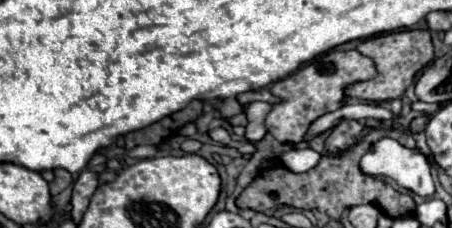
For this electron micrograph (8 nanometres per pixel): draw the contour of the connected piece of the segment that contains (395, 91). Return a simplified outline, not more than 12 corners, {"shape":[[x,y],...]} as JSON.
{"shape":[[429,30],[361,40],[377,76],[347,96],[399,98],[435,58]]}

